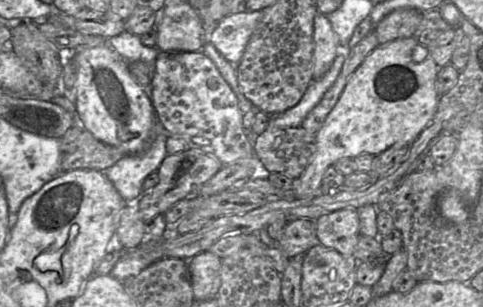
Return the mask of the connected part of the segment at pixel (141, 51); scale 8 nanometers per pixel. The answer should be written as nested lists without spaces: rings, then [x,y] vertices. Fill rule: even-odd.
[[[126,30],[120,35],[110,37],[108,45],[125,61],[141,61],[153,65],[159,52],[157,47],[144,46],[140,36],[134,35]]]

